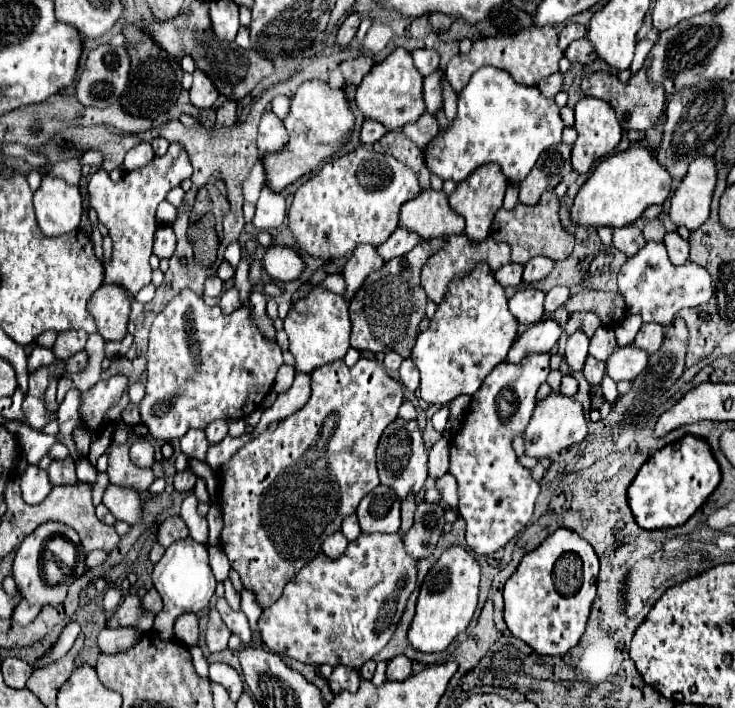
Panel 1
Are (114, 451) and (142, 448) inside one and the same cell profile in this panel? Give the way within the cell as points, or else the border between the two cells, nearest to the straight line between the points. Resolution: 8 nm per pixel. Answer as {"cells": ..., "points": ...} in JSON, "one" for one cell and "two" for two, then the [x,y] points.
{"cells":"two","points":[[129,446],[130,460],[140,468],[152,469]]}

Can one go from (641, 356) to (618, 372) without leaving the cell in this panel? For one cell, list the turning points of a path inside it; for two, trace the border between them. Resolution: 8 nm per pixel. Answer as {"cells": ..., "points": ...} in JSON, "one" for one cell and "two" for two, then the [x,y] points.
{"cells":"one","points":[[630,364]]}

